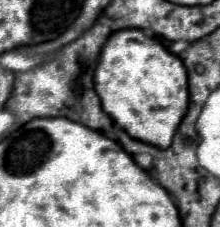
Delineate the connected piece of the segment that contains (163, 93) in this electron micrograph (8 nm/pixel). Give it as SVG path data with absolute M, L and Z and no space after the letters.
M139 29L115 31L101 49L95 67L95 91L103 111L121 125L129 137L167 149L173 135L187 113L187 71L181 59L169 53L155 37L147 37Z

